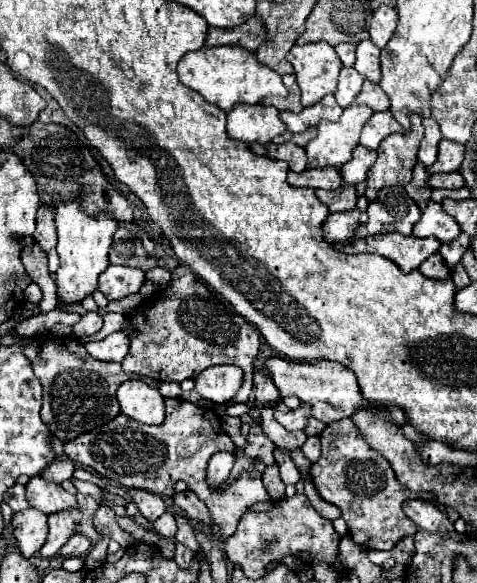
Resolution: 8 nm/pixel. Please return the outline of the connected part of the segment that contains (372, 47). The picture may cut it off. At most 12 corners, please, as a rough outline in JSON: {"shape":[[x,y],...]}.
{"shape":[[372,40],[358,44],[354,68],[380,82],[380,48]]}

